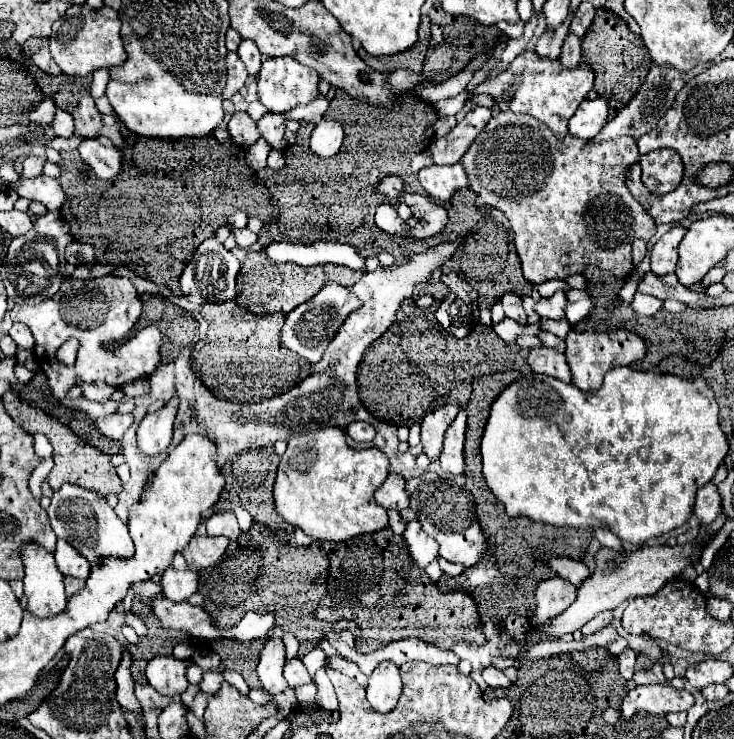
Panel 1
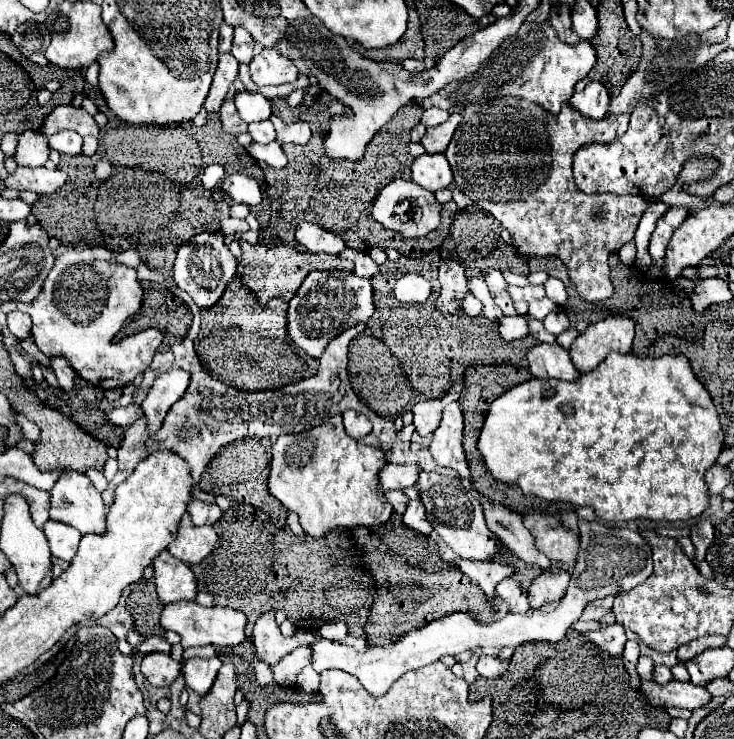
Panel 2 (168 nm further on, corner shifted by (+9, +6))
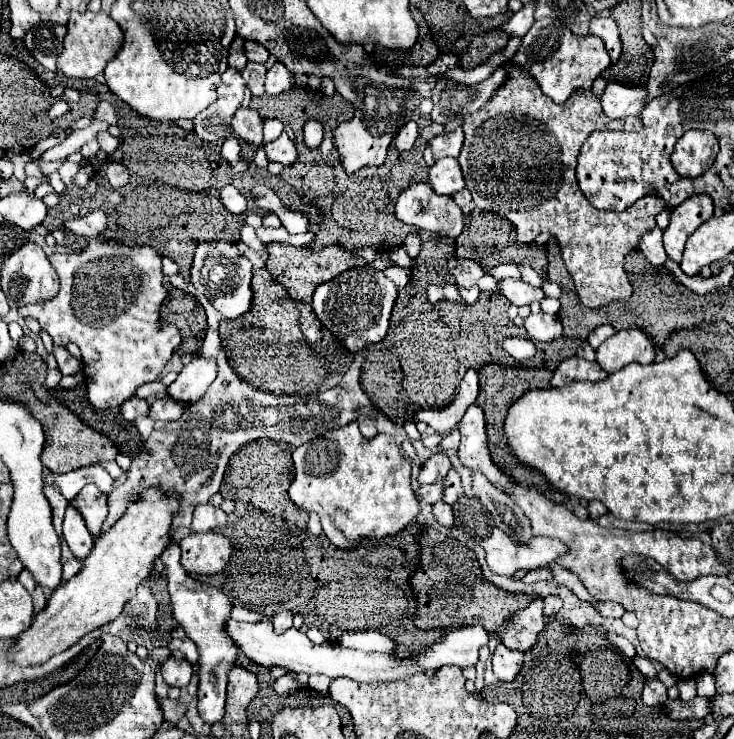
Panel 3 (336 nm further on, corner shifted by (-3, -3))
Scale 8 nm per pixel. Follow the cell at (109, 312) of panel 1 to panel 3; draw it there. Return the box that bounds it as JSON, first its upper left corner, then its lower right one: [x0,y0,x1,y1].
[18,223,182,407]

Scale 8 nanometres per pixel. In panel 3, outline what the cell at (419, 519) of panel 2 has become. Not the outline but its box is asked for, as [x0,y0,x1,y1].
[432,501,454,527]

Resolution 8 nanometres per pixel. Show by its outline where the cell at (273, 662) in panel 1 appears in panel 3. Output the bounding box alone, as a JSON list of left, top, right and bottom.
[272,611,292,635]

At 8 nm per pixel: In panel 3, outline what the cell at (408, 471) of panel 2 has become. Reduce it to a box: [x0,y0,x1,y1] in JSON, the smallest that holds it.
[418,453,450,485]

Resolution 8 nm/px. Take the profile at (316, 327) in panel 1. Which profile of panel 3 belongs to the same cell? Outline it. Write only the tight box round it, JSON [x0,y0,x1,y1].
[312,265,396,353]

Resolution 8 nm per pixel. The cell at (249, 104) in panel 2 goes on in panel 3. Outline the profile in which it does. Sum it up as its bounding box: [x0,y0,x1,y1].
[264,119,284,143]

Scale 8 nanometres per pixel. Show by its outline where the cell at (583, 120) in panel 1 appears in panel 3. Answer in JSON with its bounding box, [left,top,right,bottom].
[600,83,644,119]

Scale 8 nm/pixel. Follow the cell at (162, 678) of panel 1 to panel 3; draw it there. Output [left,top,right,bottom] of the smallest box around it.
[160,657,192,687]

